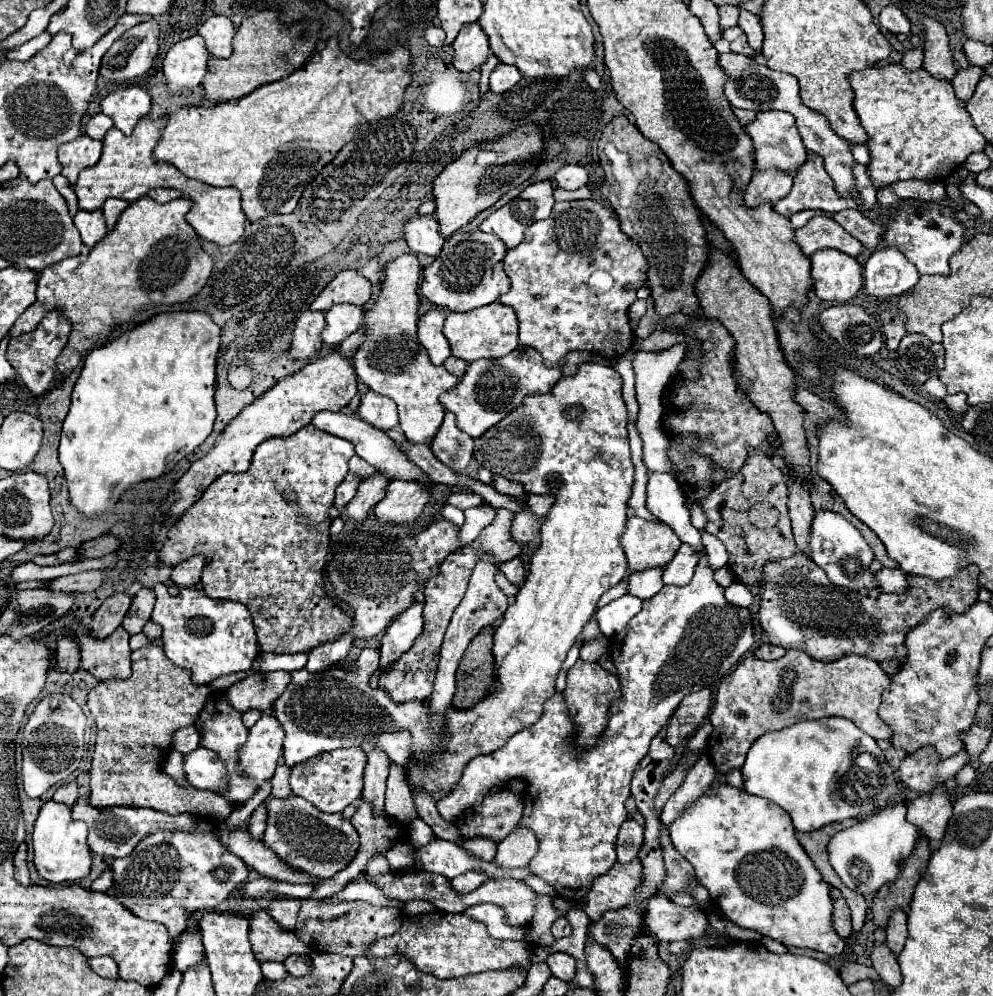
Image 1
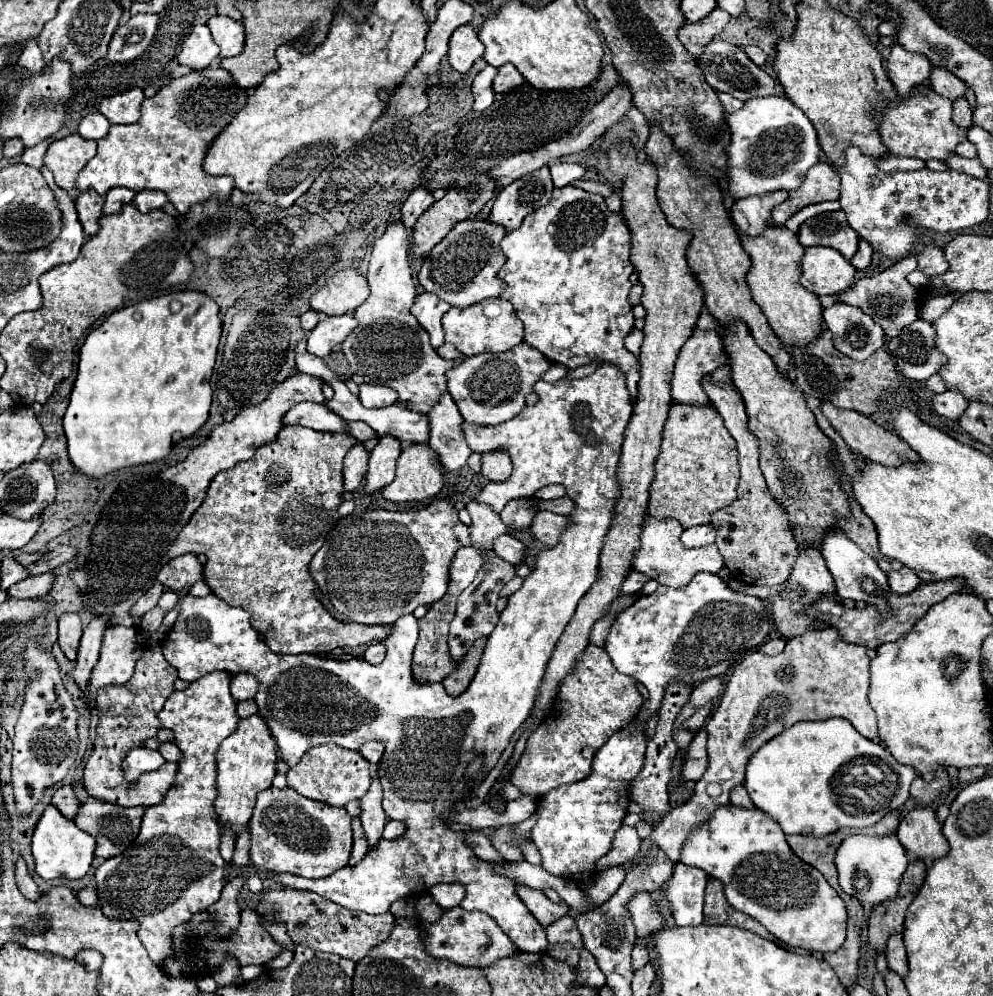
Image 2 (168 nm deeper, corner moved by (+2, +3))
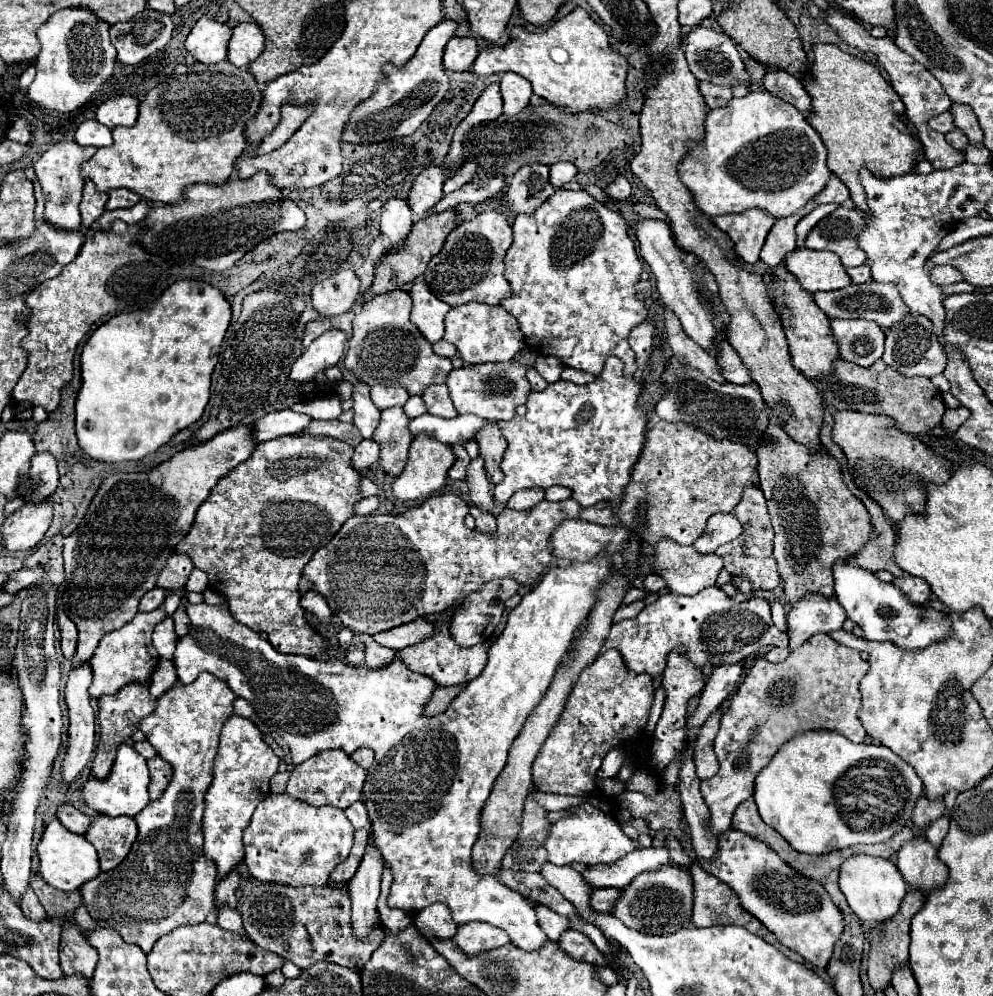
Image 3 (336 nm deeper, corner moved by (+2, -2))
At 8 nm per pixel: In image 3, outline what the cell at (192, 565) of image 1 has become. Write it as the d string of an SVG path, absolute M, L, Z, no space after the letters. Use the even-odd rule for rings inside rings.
M173 554L167 562L167 566L161 570L157 586L165 588L169 592L179 592L185 588L191 572L193 572L193 562L185 554Z

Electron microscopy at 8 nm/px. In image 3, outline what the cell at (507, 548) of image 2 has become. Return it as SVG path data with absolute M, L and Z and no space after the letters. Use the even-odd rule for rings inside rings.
M471 506L471 508L469 508L469 512L471 512L471 514L473 514L473 518L477 520L477 526L475 526L475 530L477 530L477 532L481 532L481 534L493 534L493 532L497 530L495 516L489 516L489 514L485 514L483 510L477 510L475 506Z

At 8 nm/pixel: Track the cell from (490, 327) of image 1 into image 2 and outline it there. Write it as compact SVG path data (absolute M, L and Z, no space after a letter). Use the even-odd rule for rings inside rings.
M499 297L485 299L481 303L465 307L465 309L451 307L443 317L443 329L445 329L445 341L453 343L465 357L479 355L479 353L509 351L511 347L515 347L523 341L523 325L521 325L519 317L515 315L513 305Z

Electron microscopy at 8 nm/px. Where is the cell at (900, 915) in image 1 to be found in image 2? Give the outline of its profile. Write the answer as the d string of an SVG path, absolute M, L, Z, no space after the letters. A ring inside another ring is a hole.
M891 935L889 943L887 943L885 957L887 957L889 969L905 979L909 967L907 967L907 953L905 953L905 945L903 945L903 937L901 935Z

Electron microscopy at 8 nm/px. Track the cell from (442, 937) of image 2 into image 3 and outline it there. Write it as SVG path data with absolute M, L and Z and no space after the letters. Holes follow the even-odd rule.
M469 922L457 926L457 934L451 938L451 942L455 942L457 948L467 956L477 956L487 950L505 946L509 942L509 936L501 928L489 926L485 922Z

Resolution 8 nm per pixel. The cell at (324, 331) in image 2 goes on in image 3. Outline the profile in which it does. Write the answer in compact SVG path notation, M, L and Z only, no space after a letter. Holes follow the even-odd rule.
M331 328L323 332L293 364L291 382L309 382L317 372L335 366L345 354L347 348L345 344L347 344L347 334L343 330Z

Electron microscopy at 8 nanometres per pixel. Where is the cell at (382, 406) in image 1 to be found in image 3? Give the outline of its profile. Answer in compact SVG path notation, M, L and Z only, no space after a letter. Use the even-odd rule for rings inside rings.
M385 386L371 388L371 400L379 410L403 406L407 402L407 398L409 398L407 390L401 390L401 388L385 388Z

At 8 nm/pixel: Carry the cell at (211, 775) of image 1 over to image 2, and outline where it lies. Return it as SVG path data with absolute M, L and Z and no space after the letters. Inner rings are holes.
M161 743L157 749L165 761L179 761L181 759L181 751L177 749L175 743Z

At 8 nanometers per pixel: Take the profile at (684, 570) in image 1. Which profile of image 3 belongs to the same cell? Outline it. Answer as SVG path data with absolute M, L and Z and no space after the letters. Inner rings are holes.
M715 514L707 520L703 534L693 542L699 552L715 552L717 546L735 540L741 534L741 524L733 514Z

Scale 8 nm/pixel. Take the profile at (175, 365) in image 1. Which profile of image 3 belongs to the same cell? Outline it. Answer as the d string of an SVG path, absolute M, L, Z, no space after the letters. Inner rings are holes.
M197 280L169 286L145 310L117 314L101 324L81 352L81 388L75 404L75 434L83 454L97 462L143 460L165 446L177 432L195 424L209 402L211 372L231 320L231 306L223 294Z

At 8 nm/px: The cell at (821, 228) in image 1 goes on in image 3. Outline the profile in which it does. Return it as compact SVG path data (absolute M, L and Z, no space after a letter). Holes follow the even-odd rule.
M841 206L813 226L805 240L805 248L831 250L841 258L845 268L861 266L867 260L865 252L855 242L861 224L863 216L859 210L847 210Z

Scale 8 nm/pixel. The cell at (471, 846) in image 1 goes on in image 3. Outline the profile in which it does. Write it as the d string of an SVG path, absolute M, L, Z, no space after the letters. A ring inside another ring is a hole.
M533 800L525 802L519 836L509 846L509 850L503 858L503 868L539 872L541 862L547 860L543 840L549 830L549 820L545 816L547 816L547 812L537 802L533 802Z

